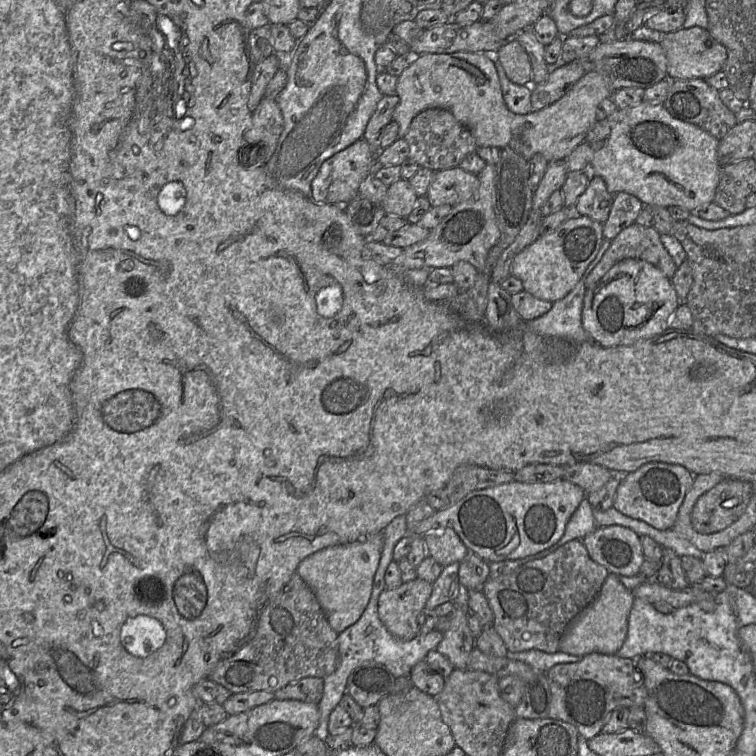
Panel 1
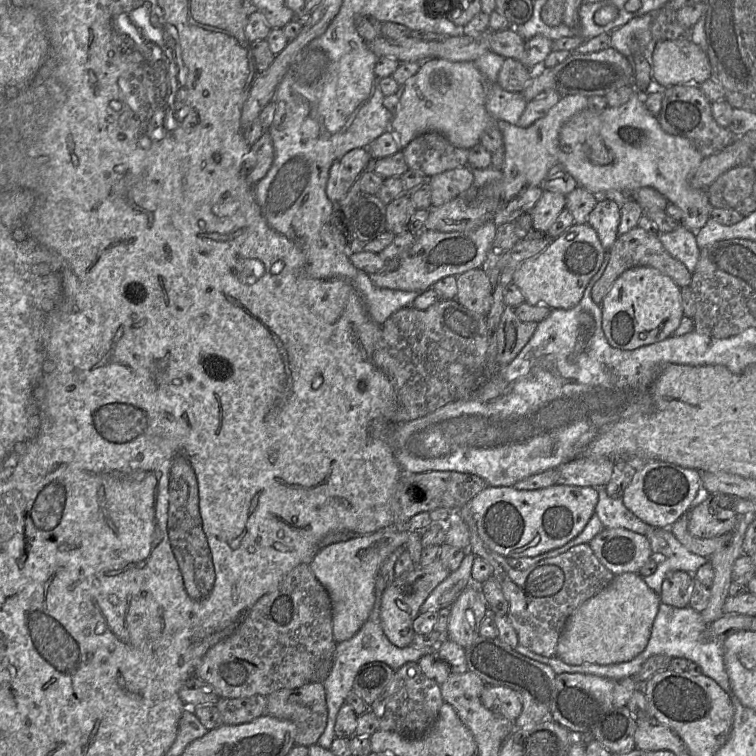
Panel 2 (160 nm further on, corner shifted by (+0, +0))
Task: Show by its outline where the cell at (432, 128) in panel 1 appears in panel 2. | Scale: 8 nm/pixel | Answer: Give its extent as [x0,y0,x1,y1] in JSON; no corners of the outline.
[402,132,469,178]

